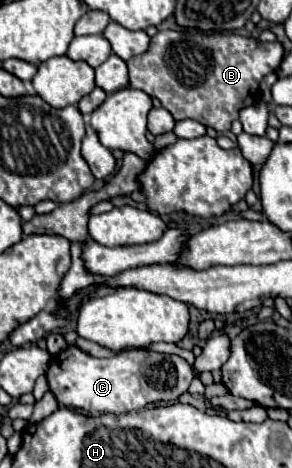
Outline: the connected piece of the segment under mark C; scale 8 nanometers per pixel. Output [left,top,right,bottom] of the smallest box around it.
[47,347,193,415]

